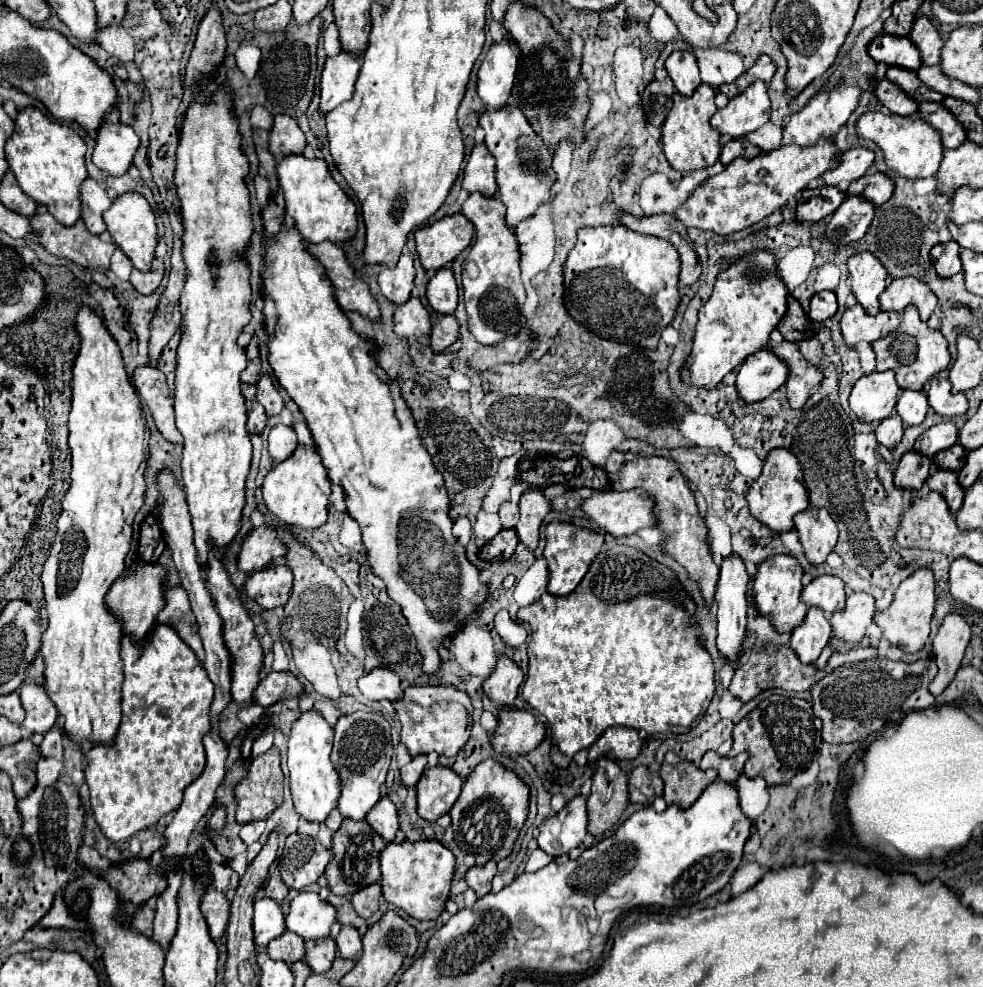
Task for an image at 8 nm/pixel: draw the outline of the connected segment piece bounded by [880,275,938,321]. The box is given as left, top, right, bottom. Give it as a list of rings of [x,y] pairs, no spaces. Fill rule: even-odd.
[[[912,275],[904,277],[904,279],[894,279],[880,295],[880,309],[882,311],[902,313],[908,305],[916,305],[920,311],[920,317],[924,321],[928,321],[936,303],[938,303],[938,299],[930,291],[930,287]]]

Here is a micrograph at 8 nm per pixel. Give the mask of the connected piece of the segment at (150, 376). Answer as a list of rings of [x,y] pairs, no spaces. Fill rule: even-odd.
[[[150,365],[138,367],[134,371],[134,387],[148,405],[154,423],[164,439],[174,445],[182,445],[184,439],[174,425],[174,407],[170,407],[170,389],[166,385],[166,375]]]

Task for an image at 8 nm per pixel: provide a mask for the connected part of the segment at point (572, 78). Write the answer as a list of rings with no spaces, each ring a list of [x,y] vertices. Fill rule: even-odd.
[[[522,3],[508,7],[504,27],[520,47],[520,67],[516,71],[512,101],[522,109],[552,155],[562,141],[580,147],[586,139],[586,115],[590,111],[588,83],[580,77],[582,45],[564,41],[540,11],[524,7]]]

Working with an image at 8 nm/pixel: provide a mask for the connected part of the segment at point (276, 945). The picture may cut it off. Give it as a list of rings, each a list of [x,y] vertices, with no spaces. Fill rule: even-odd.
[[[284,931],[284,935],[280,935],[280,939],[272,939],[268,943],[268,955],[272,959],[296,963],[304,957],[304,939],[292,931]]]

